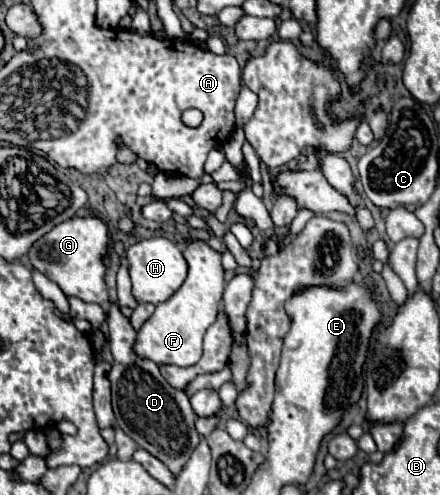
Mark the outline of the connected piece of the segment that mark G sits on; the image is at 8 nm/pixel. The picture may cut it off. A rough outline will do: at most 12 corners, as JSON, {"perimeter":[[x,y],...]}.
{"perimeter":[[59,223],[29,249],[33,269],[67,297],[109,299],[109,229]]}

